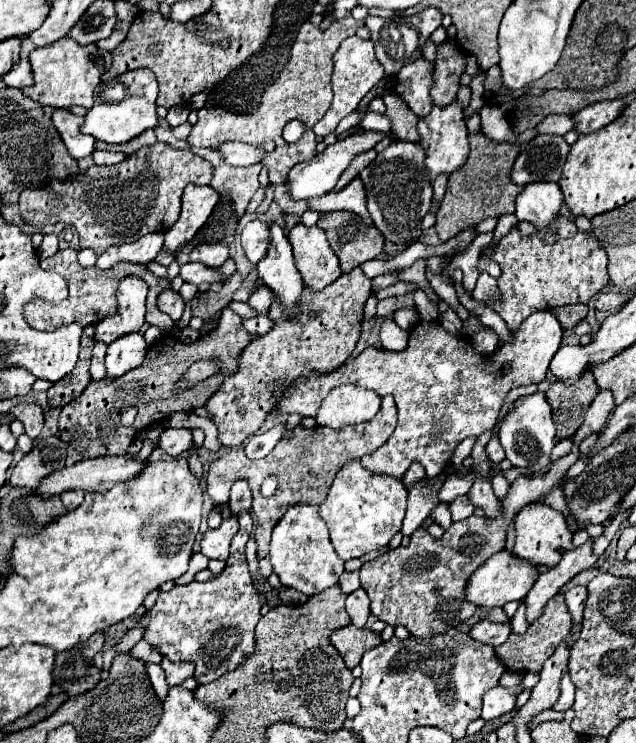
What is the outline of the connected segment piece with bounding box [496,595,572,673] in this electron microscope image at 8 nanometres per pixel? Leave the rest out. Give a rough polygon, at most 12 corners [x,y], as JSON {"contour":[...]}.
{"contour":[[564,597],[496,657],[512,673],[538,673],[570,631]]}

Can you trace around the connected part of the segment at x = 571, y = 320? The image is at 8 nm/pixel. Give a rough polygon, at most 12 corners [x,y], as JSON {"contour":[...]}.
{"contour":[[586,305],[550,309],[564,329],[574,327],[588,313]]}

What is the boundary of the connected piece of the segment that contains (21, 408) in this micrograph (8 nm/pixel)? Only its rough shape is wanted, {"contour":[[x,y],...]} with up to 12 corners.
{"contour":[[36,403],[10,409],[24,423],[28,437],[38,437],[44,427],[44,411]]}

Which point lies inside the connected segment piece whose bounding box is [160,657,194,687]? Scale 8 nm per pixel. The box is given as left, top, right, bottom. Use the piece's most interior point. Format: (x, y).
(175, 672)

